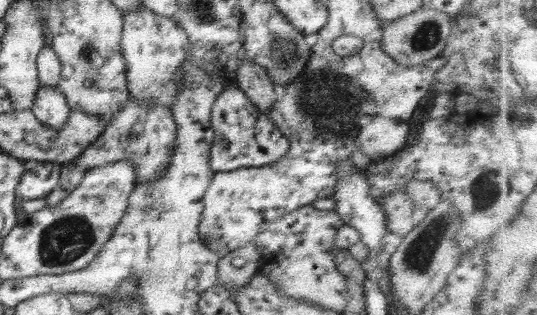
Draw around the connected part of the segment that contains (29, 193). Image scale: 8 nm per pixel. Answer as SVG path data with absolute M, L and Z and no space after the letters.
M46 161L30 163L21 176L17 195L23 200L45 199L59 187L61 165Z

